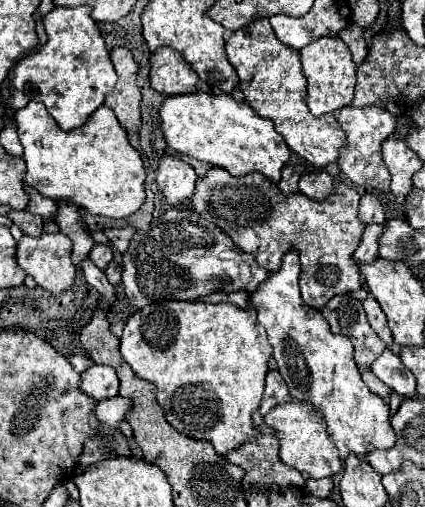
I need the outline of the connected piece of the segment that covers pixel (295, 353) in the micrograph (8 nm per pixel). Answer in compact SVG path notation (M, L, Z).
M291 247L283 255L279 271L271 273L269 279L265 279L265 283L261 283L261 287L257 287L257 291L253 291L249 295L249 303L257 311L257 323L263 325L267 331L269 343L273 347L273 357L279 365L279 373L285 379L291 395L297 401L309 401L319 411L323 411L329 433L331 433L341 455L355 453L359 457L365 457L373 449L393 447L395 433L389 425L389 405L381 397L371 393L367 389L367 385L361 381L357 365L353 361L351 341L345 335L333 335L329 329L329 323L325 323L325 317L317 309L309 307L309 311L307 311L305 301L301 299L301 291L299 291L297 281L299 281L299 253L295 247Z

